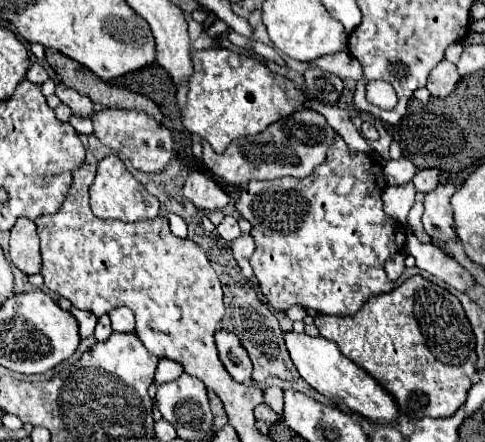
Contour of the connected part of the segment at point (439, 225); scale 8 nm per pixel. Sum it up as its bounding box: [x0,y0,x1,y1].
[422,183,458,245]

